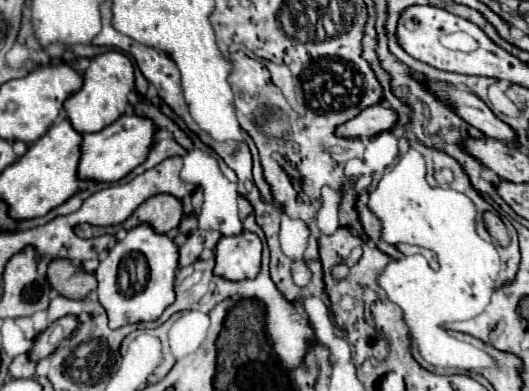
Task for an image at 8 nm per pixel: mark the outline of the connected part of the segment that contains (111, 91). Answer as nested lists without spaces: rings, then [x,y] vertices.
[[[107,51],[91,59],[91,65],[83,73],[83,87],[65,101],[65,109],[71,125],[79,133],[101,131],[119,119],[129,107],[129,93],[133,89],[133,63],[121,51]]]

